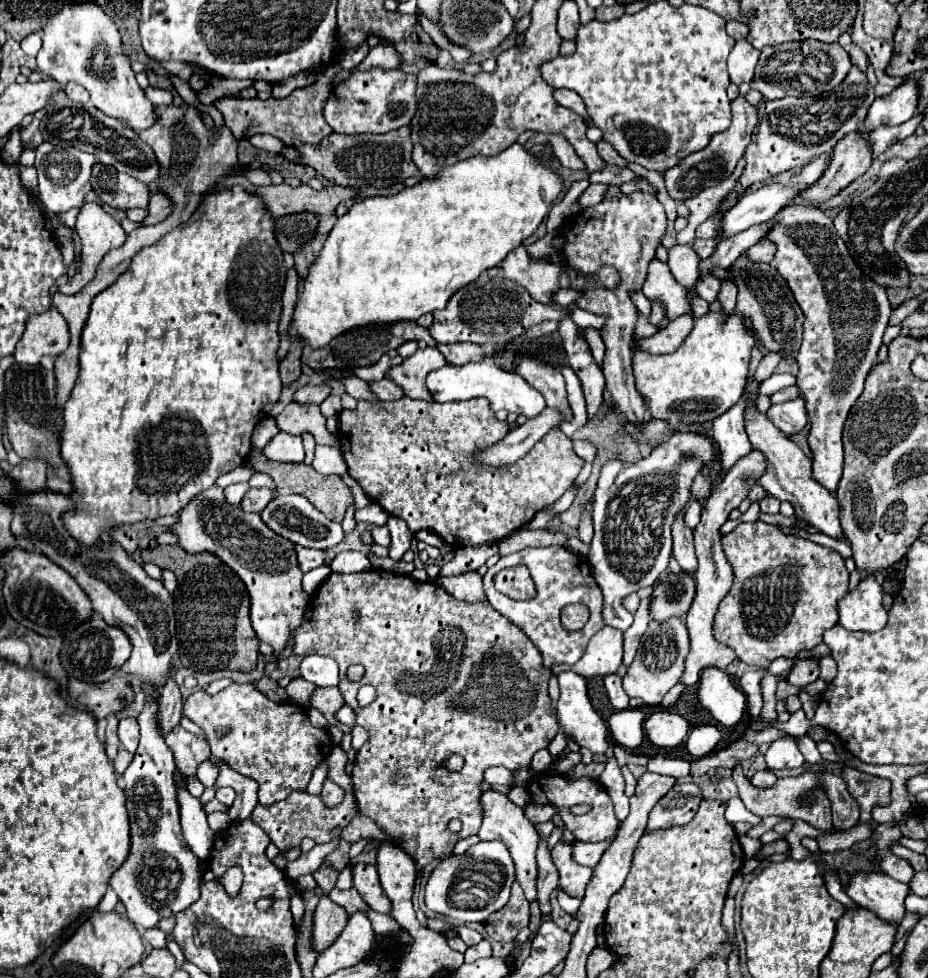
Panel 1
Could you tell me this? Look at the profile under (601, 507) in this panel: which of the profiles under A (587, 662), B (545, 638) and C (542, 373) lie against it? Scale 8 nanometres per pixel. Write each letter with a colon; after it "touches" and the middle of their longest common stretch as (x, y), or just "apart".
A: touches (615, 627)
B: touches (599, 590)
C: apart

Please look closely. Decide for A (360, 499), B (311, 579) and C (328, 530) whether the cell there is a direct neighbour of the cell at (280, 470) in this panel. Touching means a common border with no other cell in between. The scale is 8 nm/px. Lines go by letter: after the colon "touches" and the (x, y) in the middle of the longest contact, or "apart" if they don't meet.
A: touches (349, 488)
B: apart
C: touches (312, 503)

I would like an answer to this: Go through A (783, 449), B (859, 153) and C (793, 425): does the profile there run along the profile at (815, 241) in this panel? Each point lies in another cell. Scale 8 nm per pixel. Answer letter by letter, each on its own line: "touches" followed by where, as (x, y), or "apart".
A: touches (817, 480)
B: touches (807, 204)
C: touches (805, 407)

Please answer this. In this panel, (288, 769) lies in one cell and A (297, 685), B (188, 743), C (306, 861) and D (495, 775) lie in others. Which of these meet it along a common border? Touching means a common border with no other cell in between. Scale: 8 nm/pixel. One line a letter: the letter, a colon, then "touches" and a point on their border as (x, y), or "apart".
A: touches (299, 704)
B: touches (207, 743)
C: apart
D: apart

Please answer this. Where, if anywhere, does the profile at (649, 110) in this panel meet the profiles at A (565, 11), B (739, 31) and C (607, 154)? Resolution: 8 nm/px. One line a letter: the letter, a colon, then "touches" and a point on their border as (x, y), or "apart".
A: touches (577, 32)
B: touches (727, 33)
C: touches (615, 149)

